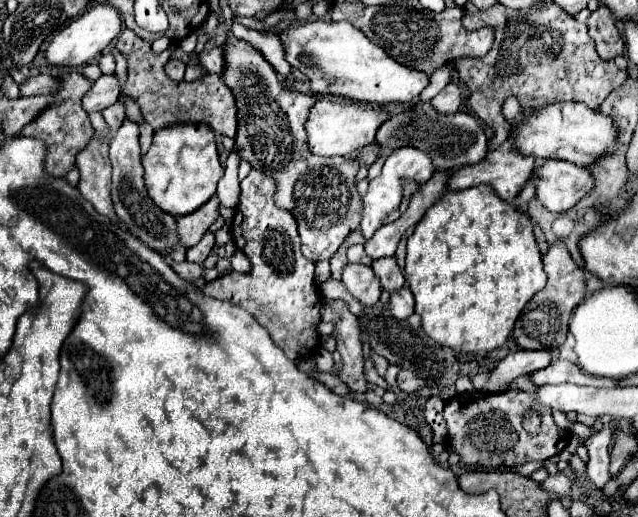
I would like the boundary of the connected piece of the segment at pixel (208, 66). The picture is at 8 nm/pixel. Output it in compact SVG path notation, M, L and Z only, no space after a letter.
M205 46L205 50L199 54L201 64L205 66L205 70L209 74L219 74L223 76L225 72L225 56L223 56L223 48L221 46Z

